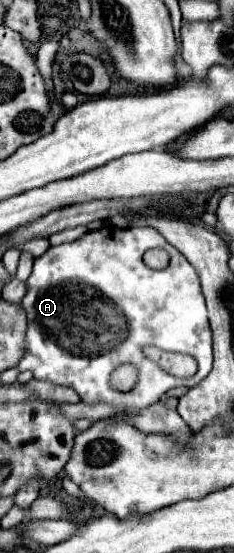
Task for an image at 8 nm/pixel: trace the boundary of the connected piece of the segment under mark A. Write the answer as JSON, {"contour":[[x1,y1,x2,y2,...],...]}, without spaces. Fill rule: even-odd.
{"contour":[[105,225,97,231,85,233,81,239,73,243,61,243,49,247,41,257,35,257,33,271,27,279,27,293,21,301,23,309,27,311,27,337,25,337,25,355,19,361,19,371,31,371,35,379,51,381,63,387,71,387,79,393,81,401,87,405,95,403,109,403,119,409,143,409,157,403,169,389,173,387,195,387,201,379,205,379,211,371,213,355,211,355,211,327,205,309,205,297,201,295,201,285,197,273,187,263,187,259,169,243,165,243,163,235,157,235,153,229,141,227,127,227,119,229,113,225],[161,247,169,253,169,265,161,271,149,269,143,263,143,253,147,249],[135,341,141,341,137,345],[151,345,171,351,171,353,185,353,191,355,199,371,191,379,177,379,165,373,157,363,147,359,141,347],[123,363,131,363,139,369,137,387,129,393,119,393,109,383,109,373]]}

